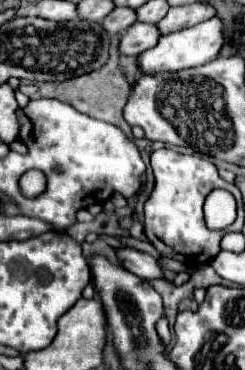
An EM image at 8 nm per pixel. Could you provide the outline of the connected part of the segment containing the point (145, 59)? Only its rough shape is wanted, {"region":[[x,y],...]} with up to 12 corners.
{"region":[[218,17],[174,31],[138,55],[146,75],[208,63],[222,47]]}

